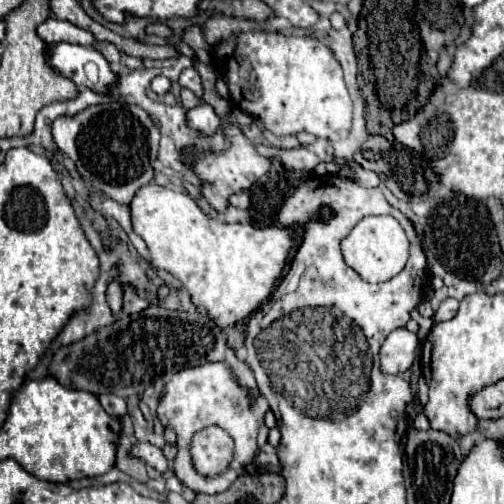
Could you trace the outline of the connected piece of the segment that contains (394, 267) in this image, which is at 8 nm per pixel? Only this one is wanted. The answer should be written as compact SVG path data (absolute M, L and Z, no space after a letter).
M366 216L342 240L344 262L366 282L386 282L402 272L408 262L408 238L392 216Z

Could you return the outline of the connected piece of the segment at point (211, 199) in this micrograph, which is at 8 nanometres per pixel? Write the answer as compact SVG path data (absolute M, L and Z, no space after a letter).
M226 128L226 134L230 136L230 148L226 148L224 152L202 152L194 146L182 148L180 150L180 160L188 162L192 172L202 180L202 196L206 198L206 202L216 210L216 212L226 212L228 208L228 198L234 192L242 192L248 190L258 178L262 178L264 174L270 172L270 158L260 156L254 146L242 136L242 132L234 130L234 128Z

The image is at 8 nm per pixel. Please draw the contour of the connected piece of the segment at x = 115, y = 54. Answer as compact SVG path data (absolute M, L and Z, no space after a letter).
M96 42L92 48L102 48L102 54L104 54L104 58L108 58L110 64L120 62L120 52L112 44L108 44L108 42Z

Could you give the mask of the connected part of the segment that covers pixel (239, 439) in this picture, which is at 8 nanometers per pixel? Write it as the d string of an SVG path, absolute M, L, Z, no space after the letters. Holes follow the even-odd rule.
M208 362L202 366L194 366L194 368L184 368L180 372L176 372L172 376L172 380L166 384L164 394L160 398L158 404L158 418L160 422L166 426L170 424L176 430L178 436L178 454L172 462L174 474L180 478L180 482L194 490L194 492L204 492L204 494L218 494L218 492L226 492L230 488L230 484L238 478L238 474L242 472L242 468L246 464L250 464L256 454L258 454L258 430L264 422L264 414L268 410L268 402L264 396L252 396L252 390L248 390L246 386L242 386L232 368L224 362ZM216 424L220 428L224 428L236 444L236 460L230 466L230 472L224 472L220 478L204 478L200 476L190 460L188 454L188 440L194 432Z

